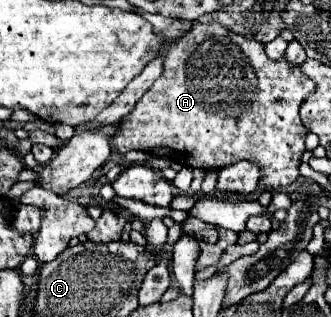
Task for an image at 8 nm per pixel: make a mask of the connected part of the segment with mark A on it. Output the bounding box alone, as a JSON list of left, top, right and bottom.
[111,22,315,190]

